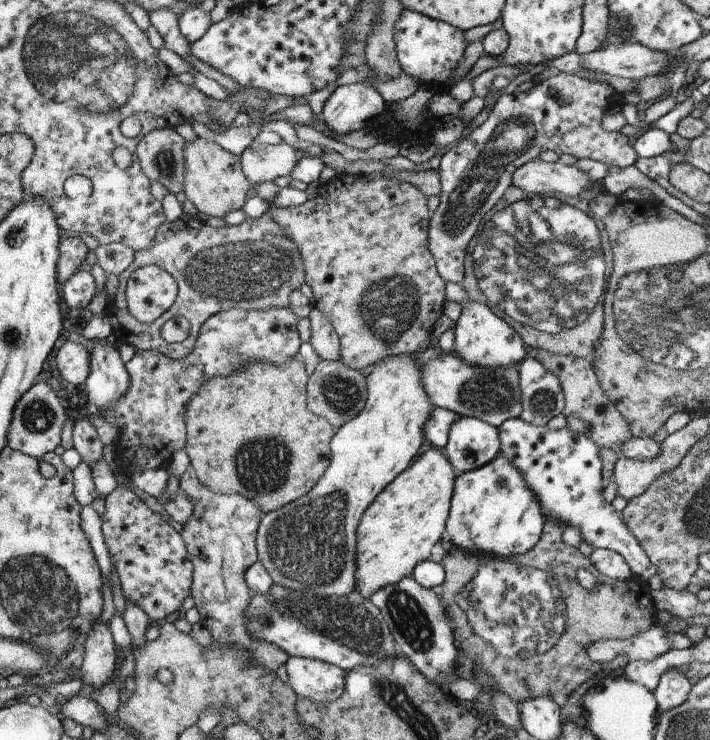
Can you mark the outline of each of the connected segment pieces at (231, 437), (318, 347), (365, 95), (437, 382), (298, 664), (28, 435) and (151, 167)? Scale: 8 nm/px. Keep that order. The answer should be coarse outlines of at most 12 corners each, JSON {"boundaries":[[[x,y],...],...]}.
{"boundaries":[[[248,362],[194,394],[185,452],[269,513],[330,466],[306,365]],[[320,310],[308,315],[310,344],[320,359],[340,361],[340,341]],[[374,71],[338,86],[320,114],[333,135],[361,130],[384,113]],[[424,363],[434,407],[499,427],[520,416],[518,367]],[[288,657],[287,681],[296,696],[328,703],[345,689],[334,664]],[[45,380],[17,402],[10,448],[41,459],[66,410]],[[156,129],[135,152],[145,175],[177,195],[186,142]]]}

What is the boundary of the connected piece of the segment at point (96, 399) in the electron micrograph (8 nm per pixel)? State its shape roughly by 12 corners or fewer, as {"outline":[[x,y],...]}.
{"outline":[[94,344],[86,396],[106,410],[128,392],[118,346]]}

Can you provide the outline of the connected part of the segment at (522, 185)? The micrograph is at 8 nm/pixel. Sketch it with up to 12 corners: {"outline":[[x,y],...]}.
{"outline":[[540,157],[518,167],[512,186],[528,196],[576,198],[594,182],[584,170]]}

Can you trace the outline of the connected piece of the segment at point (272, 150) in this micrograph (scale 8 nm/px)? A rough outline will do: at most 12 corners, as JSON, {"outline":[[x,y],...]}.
{"outline":[[252,142],[239,155],[252,184],[289,177],[304,152]]}

